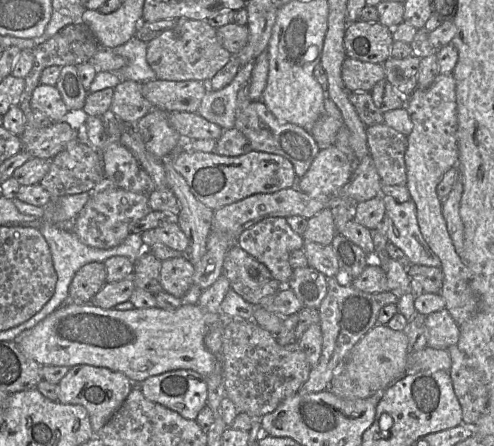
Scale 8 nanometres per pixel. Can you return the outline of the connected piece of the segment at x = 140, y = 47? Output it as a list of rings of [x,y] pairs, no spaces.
[[[133,37],[127,43],[111,50],[126,60],[125,66],[116,72],[121,80],[131,80],[140,84],[157,80],[146,59],[146,43]]]

